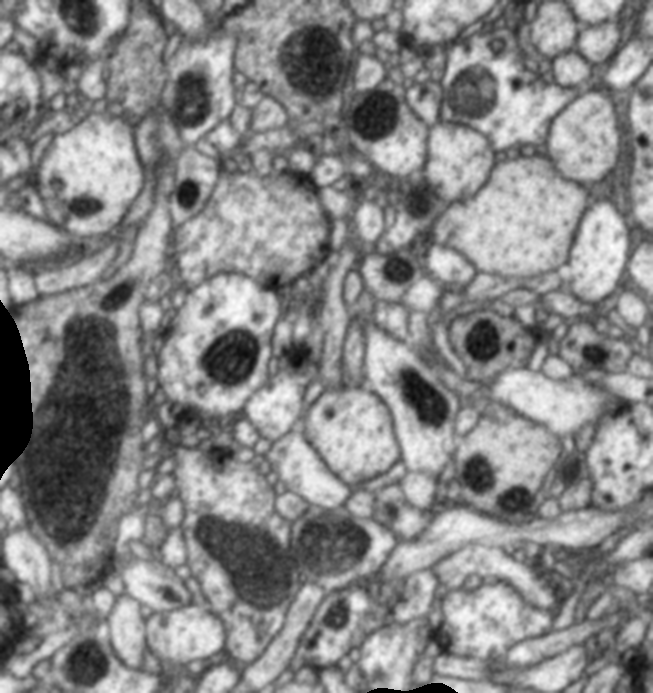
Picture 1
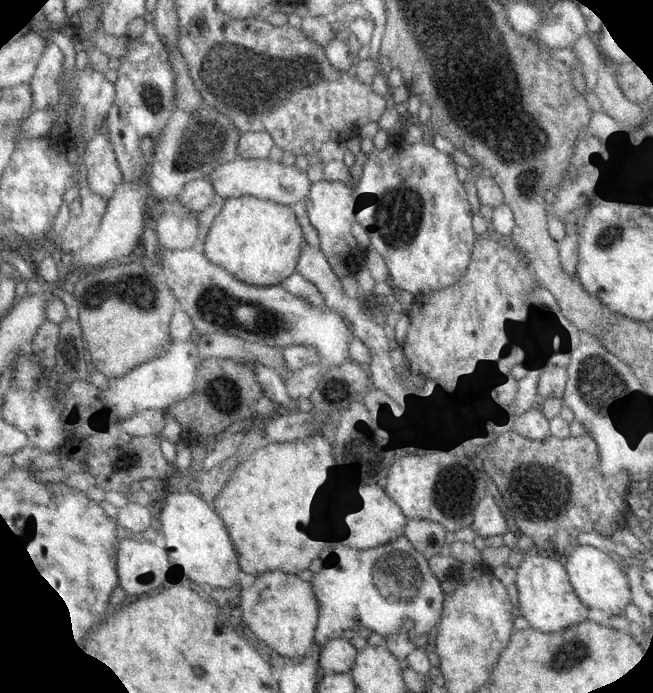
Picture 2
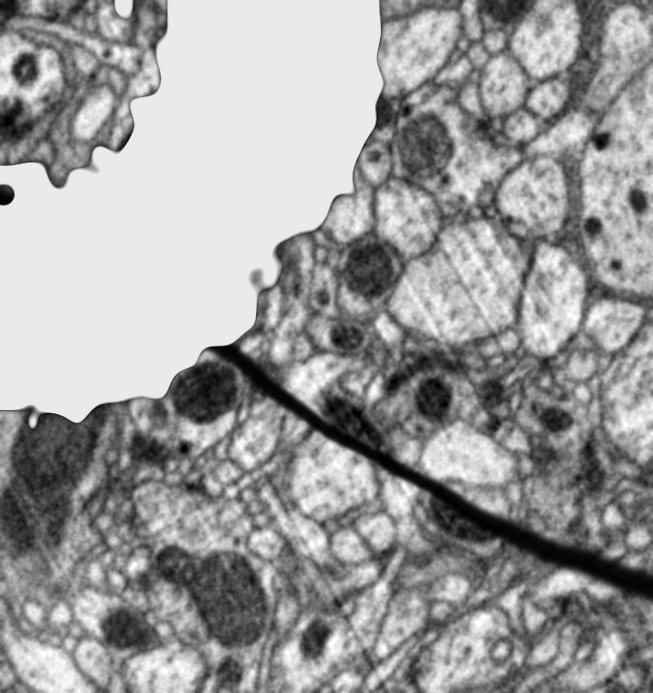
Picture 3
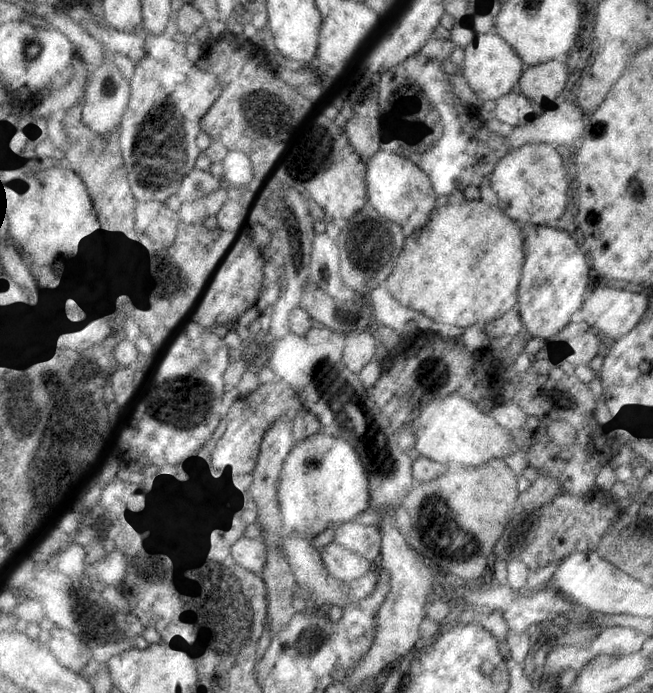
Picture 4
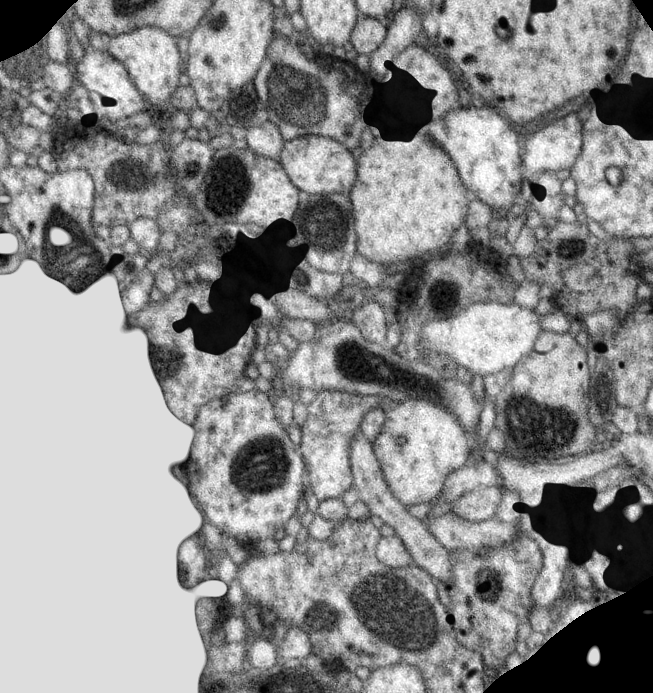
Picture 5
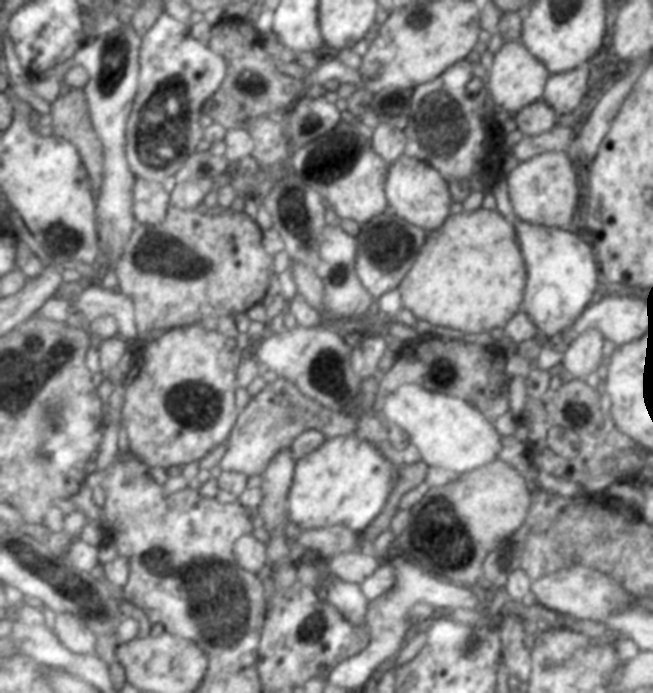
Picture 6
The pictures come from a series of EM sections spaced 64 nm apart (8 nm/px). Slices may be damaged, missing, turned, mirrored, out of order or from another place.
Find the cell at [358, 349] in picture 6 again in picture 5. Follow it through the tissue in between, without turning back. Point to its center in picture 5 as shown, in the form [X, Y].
[371, 318]

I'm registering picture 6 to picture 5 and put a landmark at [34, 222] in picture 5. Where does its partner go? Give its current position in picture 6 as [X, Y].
[157, 74]

